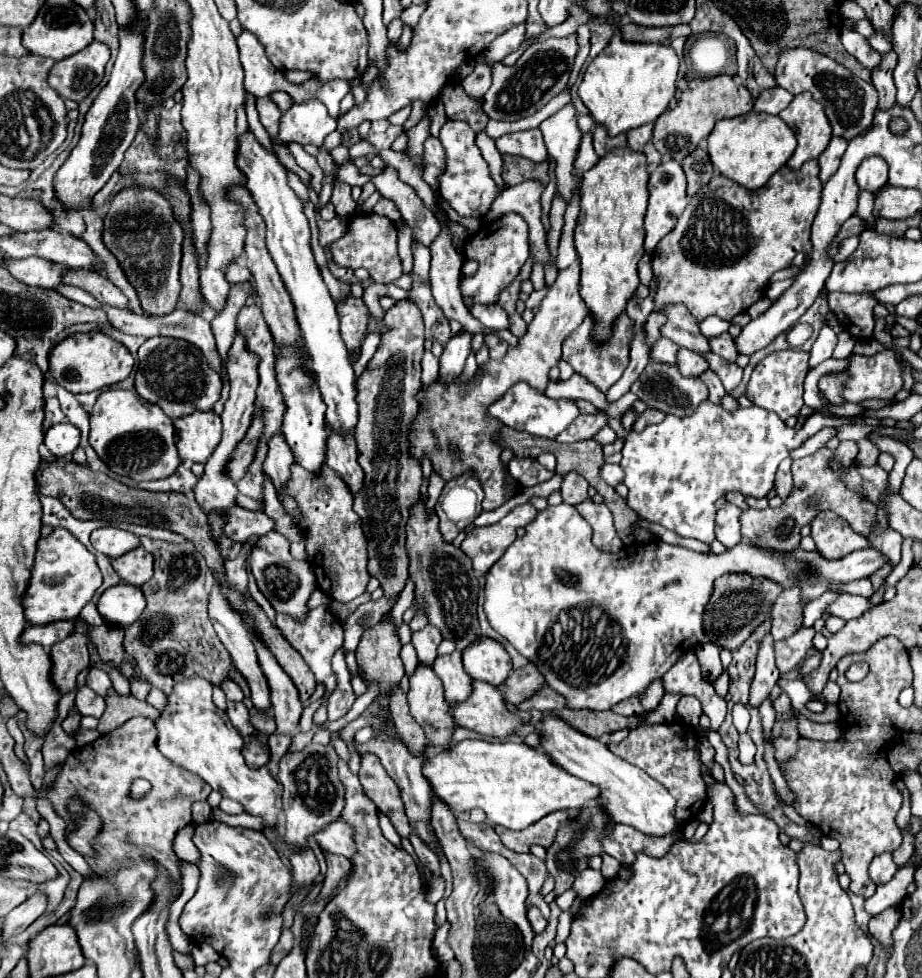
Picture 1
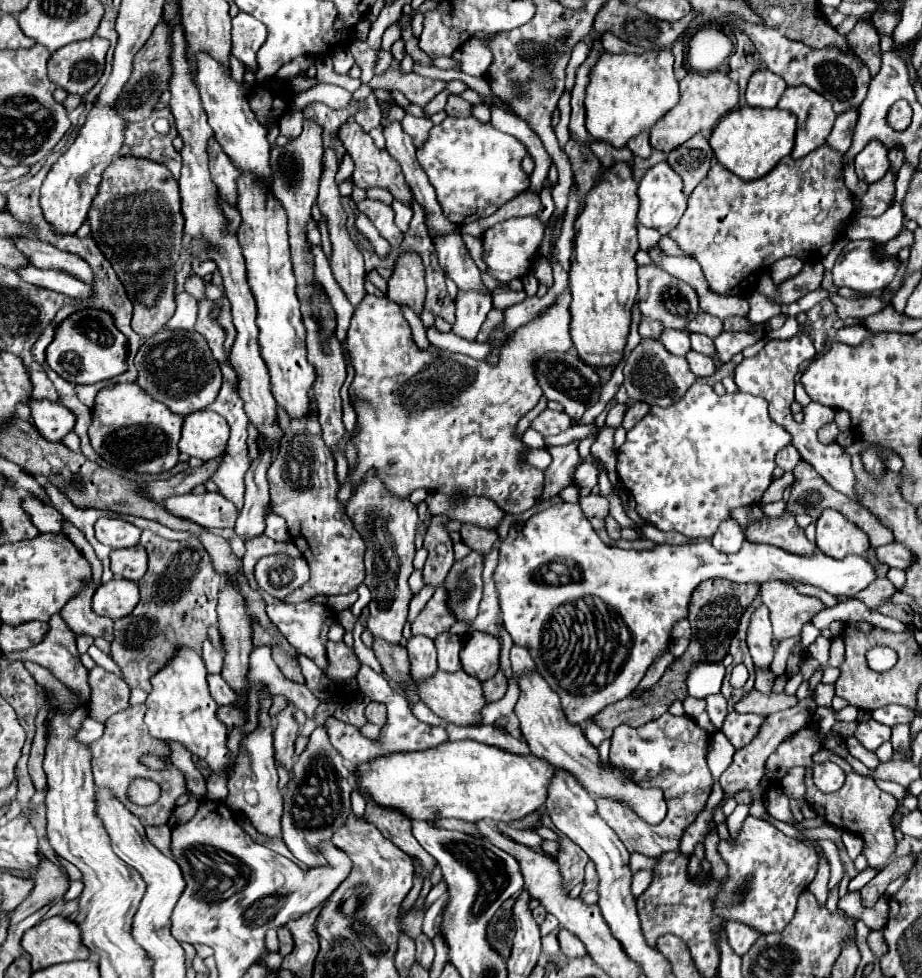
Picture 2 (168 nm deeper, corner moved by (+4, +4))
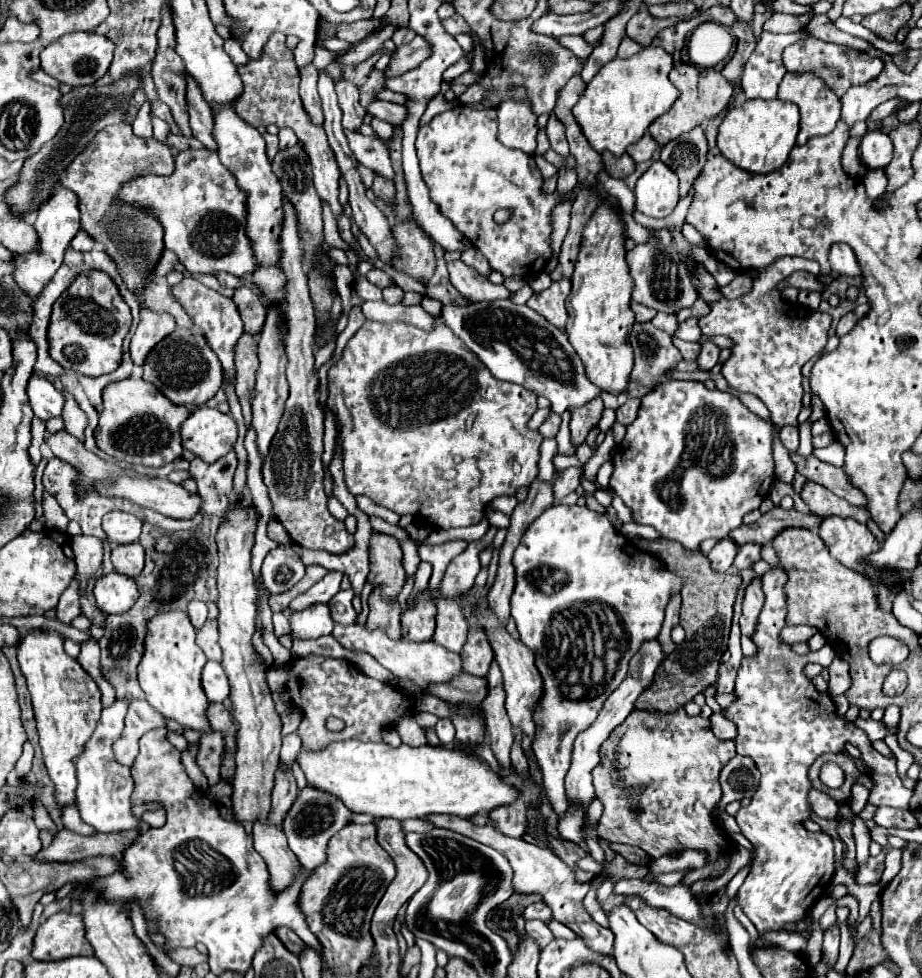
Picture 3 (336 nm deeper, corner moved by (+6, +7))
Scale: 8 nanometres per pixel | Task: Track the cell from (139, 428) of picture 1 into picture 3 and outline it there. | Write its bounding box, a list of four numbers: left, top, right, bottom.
[95,378,189,466]

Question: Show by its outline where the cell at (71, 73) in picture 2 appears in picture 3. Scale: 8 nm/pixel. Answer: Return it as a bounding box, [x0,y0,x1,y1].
[41,32,113,88]

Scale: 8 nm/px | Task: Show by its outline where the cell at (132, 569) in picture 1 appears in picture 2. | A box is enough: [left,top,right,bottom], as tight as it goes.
[111,545,147,581]

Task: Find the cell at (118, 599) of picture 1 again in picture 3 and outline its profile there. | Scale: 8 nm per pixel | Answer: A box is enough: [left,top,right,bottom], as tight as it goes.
[93,572,139,614]

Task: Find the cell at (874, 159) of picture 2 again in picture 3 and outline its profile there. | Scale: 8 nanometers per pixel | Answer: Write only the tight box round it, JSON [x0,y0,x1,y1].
[859,130,893,168]

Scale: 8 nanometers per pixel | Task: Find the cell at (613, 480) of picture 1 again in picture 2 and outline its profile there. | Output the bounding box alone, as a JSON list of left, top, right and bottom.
[575,461,599,489]

